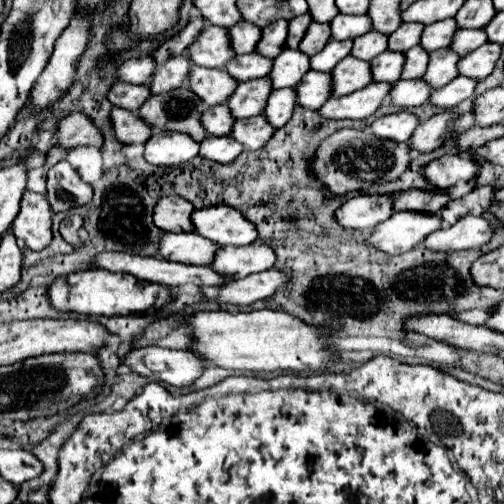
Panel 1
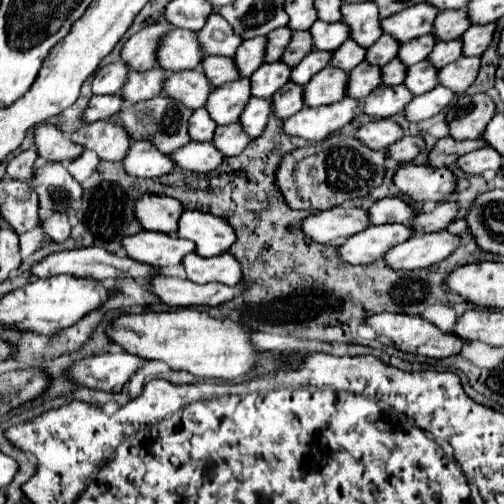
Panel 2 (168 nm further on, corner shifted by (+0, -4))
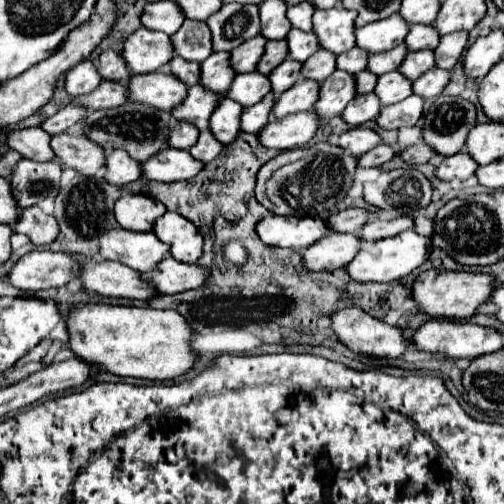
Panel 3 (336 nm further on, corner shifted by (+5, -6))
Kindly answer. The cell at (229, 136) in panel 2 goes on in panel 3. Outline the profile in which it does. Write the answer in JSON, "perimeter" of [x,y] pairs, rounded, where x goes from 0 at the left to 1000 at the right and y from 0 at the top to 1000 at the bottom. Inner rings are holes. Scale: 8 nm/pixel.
{"perimeter":[[[403,258],[403,262],[395,266],[395,278],[387,282],[387,290],[375,294],[379,310],[383,310],[387,317],[403,321],[403,325],[427,317],[438,298],[442,298],[442,286],[438,286],[415,258]]]}

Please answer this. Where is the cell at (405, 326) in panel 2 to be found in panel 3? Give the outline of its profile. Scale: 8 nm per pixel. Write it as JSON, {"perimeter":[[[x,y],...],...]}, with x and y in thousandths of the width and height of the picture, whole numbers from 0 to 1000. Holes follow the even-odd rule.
{"perimeter":[[[681,611],[657,623],[657,655],[665,671],[685,683],[704,702],[728,702],[728,706],[752,706],[752,710],[788,710],[804,698],[804,690],[815,683],[808,667],[800,667],[800,655],[788,647],[772,647],[716,611]]]}

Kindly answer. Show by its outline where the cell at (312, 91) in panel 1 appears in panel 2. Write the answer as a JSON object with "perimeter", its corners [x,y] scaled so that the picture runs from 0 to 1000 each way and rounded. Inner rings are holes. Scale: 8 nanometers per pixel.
{"perimeter":[[[571,163],[563,175],[556,175],[556,183],[548,183],[540,202],[544,230],[567,238],[603,214],[603,171]]]}

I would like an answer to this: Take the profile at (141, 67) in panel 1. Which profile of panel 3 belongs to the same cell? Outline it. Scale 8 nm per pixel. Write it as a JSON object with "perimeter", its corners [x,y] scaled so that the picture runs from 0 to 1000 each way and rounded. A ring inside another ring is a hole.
{"perimeter":[[[165,119],[153,131],[145,131],[133,147],[129,147],[129,179],[141,190],[161,190],[161,187],[177,187],[181,179],[188,179],[200,163],[196,143],[188,139],[188,127],[181,119]]]}

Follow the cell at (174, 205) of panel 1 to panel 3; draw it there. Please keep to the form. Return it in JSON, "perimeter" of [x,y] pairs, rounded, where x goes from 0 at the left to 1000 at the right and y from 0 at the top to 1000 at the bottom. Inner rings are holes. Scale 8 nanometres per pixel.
{"perimeter":[[[248,385],[228,401],[228,437],[264,460],[300,460],[308,437],[327,425],[327,409],[288,385]]]}

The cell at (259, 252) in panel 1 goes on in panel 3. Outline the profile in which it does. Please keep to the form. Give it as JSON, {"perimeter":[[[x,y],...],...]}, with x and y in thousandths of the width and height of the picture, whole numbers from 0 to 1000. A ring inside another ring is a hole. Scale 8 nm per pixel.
{"perimeter":[[[339,508],[323,512],[323,520],[308,528],[308,536],[284,544],[284,552],[292,552],[292,560],[300,560],[308,575],[315,575],[315,583],[351,583],[379,571],[395,571],[403,567],[411,548],[415,540],[399,528],[363,524],[343,516]]]}

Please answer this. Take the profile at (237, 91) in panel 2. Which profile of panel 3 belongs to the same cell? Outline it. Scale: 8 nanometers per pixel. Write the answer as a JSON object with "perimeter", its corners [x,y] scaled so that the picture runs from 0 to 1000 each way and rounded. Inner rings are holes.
{"perimeter":[[[395,167],[375,171],[371,175],[371,194],[363,198],[363,210],[347,210],[347,218],[339,218],[339,230],[347,238],[371,238],[383,250],[391,250],[395,258],[411,258],[415,254],[415,234],[427,218],[431,202],[442,190],[446,187],[423,187]]]}

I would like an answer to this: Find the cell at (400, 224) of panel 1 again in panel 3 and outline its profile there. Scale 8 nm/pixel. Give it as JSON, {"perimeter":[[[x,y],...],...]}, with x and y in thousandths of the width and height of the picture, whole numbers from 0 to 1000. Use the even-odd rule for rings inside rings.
{"perimeter":[[[649,464],[649,472],[633,472],[621,488],[593,500],[601,532],[617,540],[633,536],[665,536],[685,532],[685,524],[704,512],[708,496],[720,488],[720,480],[704,464]]]}

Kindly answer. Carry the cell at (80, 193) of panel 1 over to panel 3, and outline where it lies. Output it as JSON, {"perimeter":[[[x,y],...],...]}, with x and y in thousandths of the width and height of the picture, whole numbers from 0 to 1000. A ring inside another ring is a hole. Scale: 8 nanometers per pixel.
{"perimeter":[[[42,313],[22,353],[22,377],[38,413],[58,413],[85,393],[109,393],[117,381],[121,329],[113,321],[73,321]]]}

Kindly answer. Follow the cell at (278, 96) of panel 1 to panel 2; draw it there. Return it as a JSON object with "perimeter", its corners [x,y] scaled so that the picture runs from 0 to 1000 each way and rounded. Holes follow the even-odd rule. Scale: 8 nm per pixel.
{"perimeter":[[[496,194],[496,202],[488,206],[472,242],[480,246],[480,254],[492,270],[512,274],[524,262],[536,230],[540,230],[540,202],[536,198]]]}

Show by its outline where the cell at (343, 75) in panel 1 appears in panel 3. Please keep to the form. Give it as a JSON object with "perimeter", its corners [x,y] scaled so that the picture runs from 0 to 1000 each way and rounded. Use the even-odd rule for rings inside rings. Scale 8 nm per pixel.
{"perimeter":[[[597,159],[585,163],[573,179],[565,179],[542,210],[546,234],[565,234],[569,226],[589,226],[617,218],[633,194],[633,163],[625,159]]]}

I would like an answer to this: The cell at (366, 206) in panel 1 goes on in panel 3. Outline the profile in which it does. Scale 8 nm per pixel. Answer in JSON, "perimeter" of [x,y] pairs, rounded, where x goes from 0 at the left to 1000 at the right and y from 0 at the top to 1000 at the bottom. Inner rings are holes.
{"perimeter":[[[546,425],[522,433],[506,456],[530,488],[554,488],[577,496],[601,496],[657,460],[649,456],[645,437],[637,433],[617,433],[617,429],[569,433]]]}

